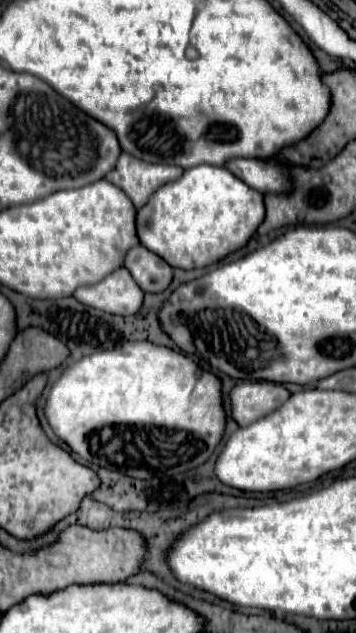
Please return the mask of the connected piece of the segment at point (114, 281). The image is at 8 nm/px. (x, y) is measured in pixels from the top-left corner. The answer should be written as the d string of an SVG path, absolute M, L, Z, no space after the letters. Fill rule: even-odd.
M120 267L94 285L82 285L74 291L74 299L112 315L134 315L142 305L144 291L132 275Z

